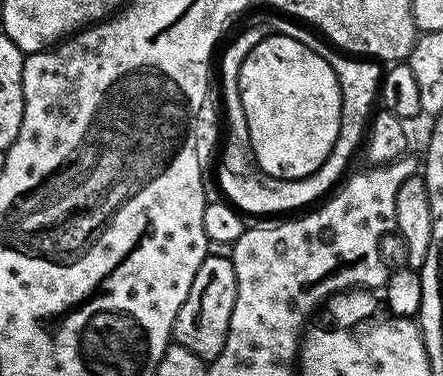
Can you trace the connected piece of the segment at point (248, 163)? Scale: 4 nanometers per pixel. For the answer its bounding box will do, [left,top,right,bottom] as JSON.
[219,123,349,216]

